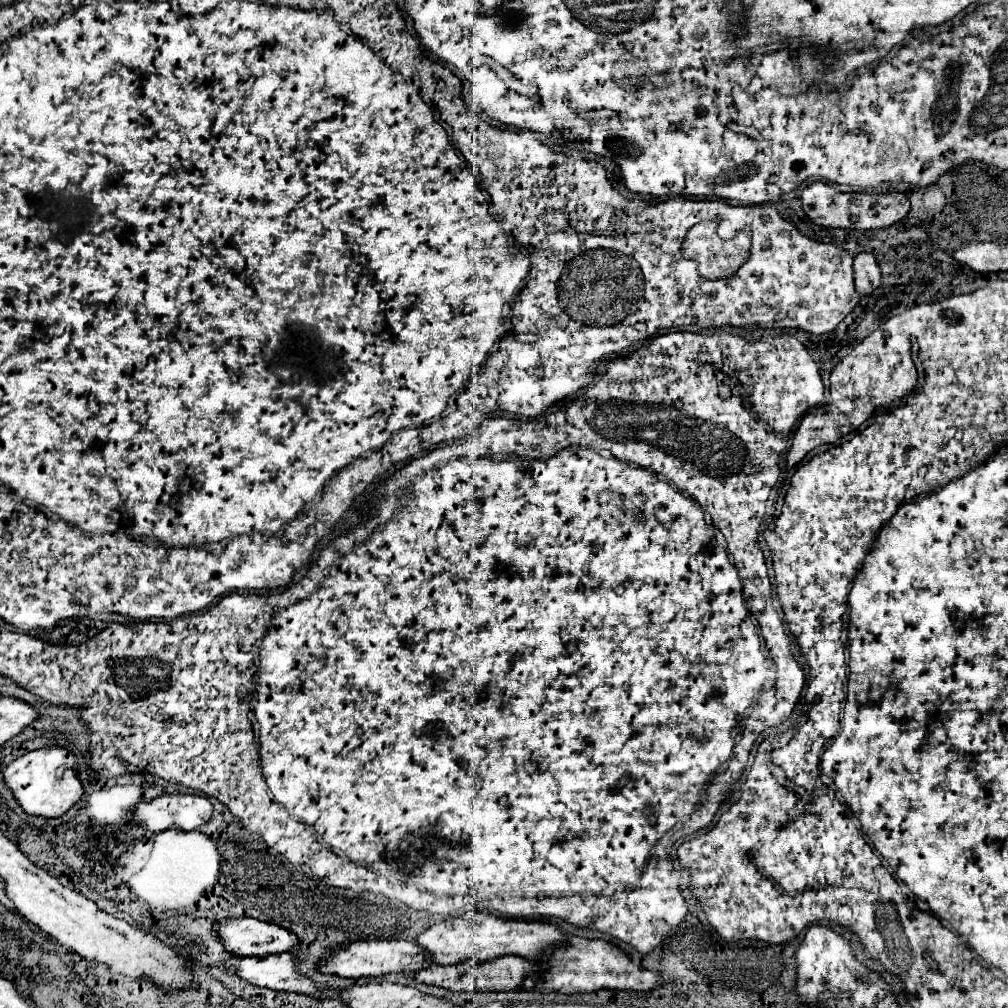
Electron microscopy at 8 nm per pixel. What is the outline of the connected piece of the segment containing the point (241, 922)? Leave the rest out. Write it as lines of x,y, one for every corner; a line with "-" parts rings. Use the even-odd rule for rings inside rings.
255,918
223,920
217,926
217,932
225,950
237,956
271,956
295,952
301,946
301,938
297,934

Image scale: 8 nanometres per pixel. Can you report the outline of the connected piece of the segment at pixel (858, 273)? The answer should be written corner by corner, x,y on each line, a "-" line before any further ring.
861,252
853,256
855,268
855,290
859,294
871,294
881,284
881,270
871,252

